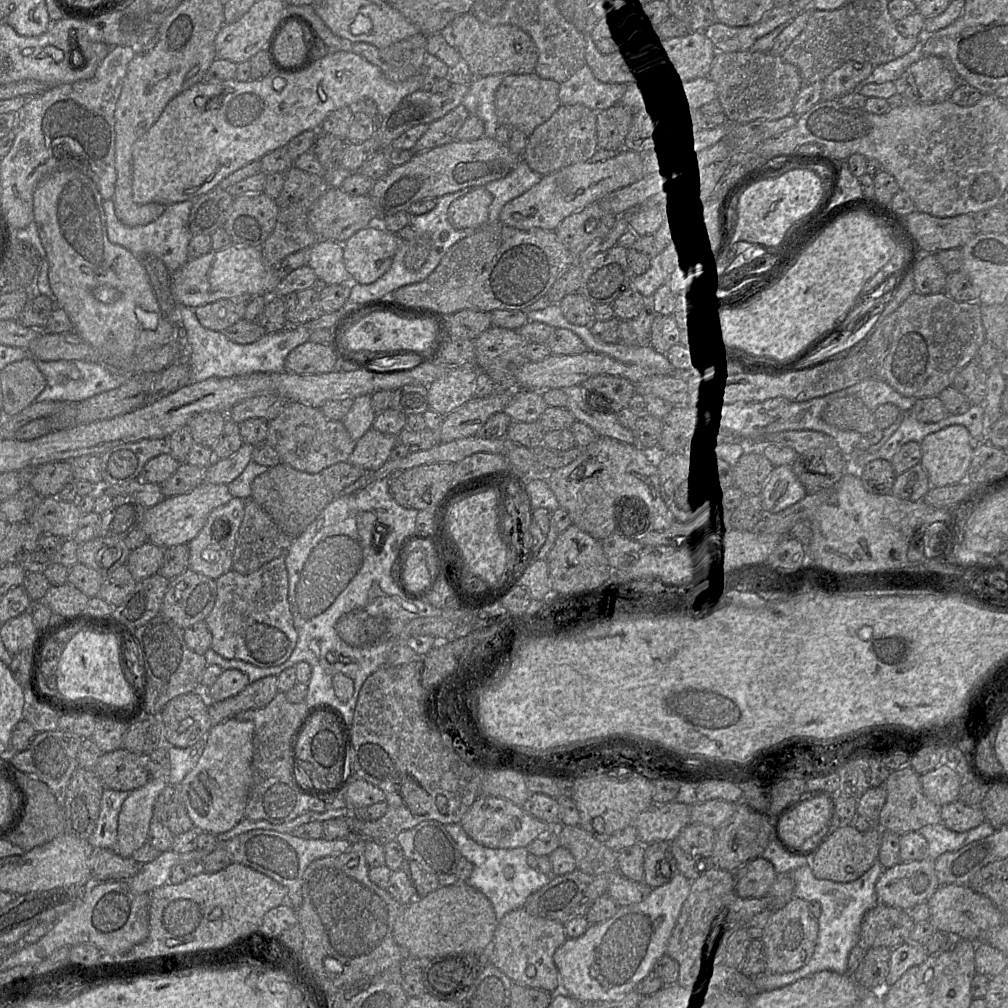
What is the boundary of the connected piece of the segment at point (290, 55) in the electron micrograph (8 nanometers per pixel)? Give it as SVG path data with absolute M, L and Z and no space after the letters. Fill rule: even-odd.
M302 22L287 24L274 44L274 56L284 65L297 64L307 51L305 26Z

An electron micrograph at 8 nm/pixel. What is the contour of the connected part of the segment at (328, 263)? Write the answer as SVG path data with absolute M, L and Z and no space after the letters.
M317 241L310 248L308 266L327 285L353 283L344 264L343 244L339 242Z

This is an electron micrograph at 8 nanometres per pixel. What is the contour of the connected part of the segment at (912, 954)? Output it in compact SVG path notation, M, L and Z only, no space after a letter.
M908 939L891 950L890 969L886 977L885 988L894 985L910 968L925 961L928 953L924 945Z

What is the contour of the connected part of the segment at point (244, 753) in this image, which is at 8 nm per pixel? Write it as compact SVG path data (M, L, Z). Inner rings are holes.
M231 717L218 724L213 725L205 738L204 750L195 767L184 777L184 779L181 781L181 783L178 786L172 786L178 791L178 794L181 796L182 802L186 807L187 813L191 818L194 827L199 832L200 831L209 832L217 837L219 834L227 832L230 829L232 829L245 817L245 809L247 805L248 795L252 785L253 735L254 735L254 725L252 721L247 719L239 719L238 717Z

